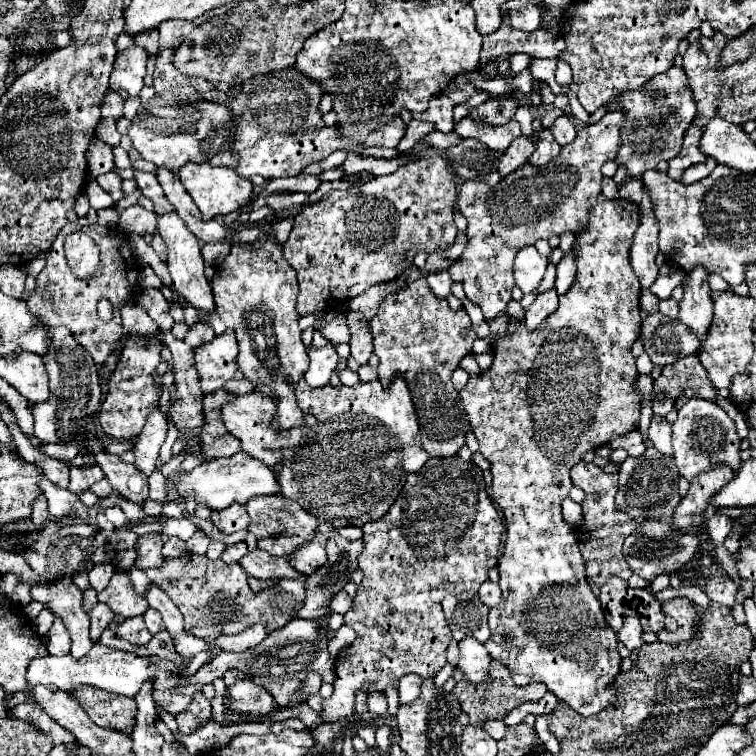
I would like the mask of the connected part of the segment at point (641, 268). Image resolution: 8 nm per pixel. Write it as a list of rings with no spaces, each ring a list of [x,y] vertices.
[[[643,188],[643,200],[639,204],[641,210],[641,226],[635,232],[633,248],[631,248],[631,264],[641,280],[643,288],[649,288],[659,274],[655,264],[655,256],[659,252],[659,224],[655,224],[655,212],[651,212],[651,196]]]

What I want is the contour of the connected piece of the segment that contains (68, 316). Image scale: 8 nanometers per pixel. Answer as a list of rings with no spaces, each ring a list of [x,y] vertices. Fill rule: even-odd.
[[[67,224],[55,238],[49,254],[47,254],[47,266],[41,270],[41,274],[37,276],[37,288],[27,296],[27,308],[29,312],[33,312],[33,316],[39,316],[39,320],[43,320],[43,324],[49,326],[67,326],[75,340],[93,356],[93,360],[97,364],[103,364],[107,360],[107,356],[111,354],[113,346],[123,338],[123,328],[121,328],[121,318],[119,318],[119,308],[131,298],[135,286],[137,286],[137,278],[139,278],[139,262],[133,256],[127,238],[125,236],[101,236],[95,234],[91,228],[81,228],[85,230],[95,244],[99,246],[101,252],[101,262],[99,268],[95,270],[95,276],[91,276],[89,280],[79,280],[65,258],[63,252],[63,240],[67,238],[67,234],[75,232],[77,226],[75,224]],[[101,298],[107,298],[113,304],[113,318],[111,320],[99,320],[97,316],[97,302]]]

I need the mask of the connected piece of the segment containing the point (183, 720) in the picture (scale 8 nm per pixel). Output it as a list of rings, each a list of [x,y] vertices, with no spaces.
[[[196,691],[191,700],[191,704],[187,706],[187,710],[183,710],[181,714],[175,716],[179,732],[183,735],[193,734],[198,728],[205,726],[212,719],[212,707],[207,698],[203,698],[201,691]]]

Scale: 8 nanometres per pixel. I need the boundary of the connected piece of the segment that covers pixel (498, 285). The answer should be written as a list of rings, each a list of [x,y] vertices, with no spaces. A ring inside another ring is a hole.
[[[607,112],[599,122],[589,124],[579,128],[577,138],[565,146],[555,160],[547,166],[531,166],[523,164],[519,166],[513,174],[509,174],[505,180],[501,180],[495,188],[489,188],[485,182],[477,180],[467,180],[461,186],[461,192],[457,196],[457,206],[465,210],[465,218],[469,222],[467,226],[467,246],[459,262],[455,262],[449,268],[449,274],[455,282],[461,282],[465,286],[465,296],[481,306],[485,318],[495,318],[499,312],[505,312],[507,304],[511,302],[511,288],[515,286],[513,282],[513,260],[517,252],[525,246],[535,244],[539,238],[549,238],[553,234],[561,236],[563,232],[579,232],[583,224],[587,224],[587,212],[595,206],[595,200],[601,192],[601,180],[599,180],[599,170],[607,160],[615,160],[619,152],[619,136],[621,136],[621,126],[623,126],[623,112]]]

